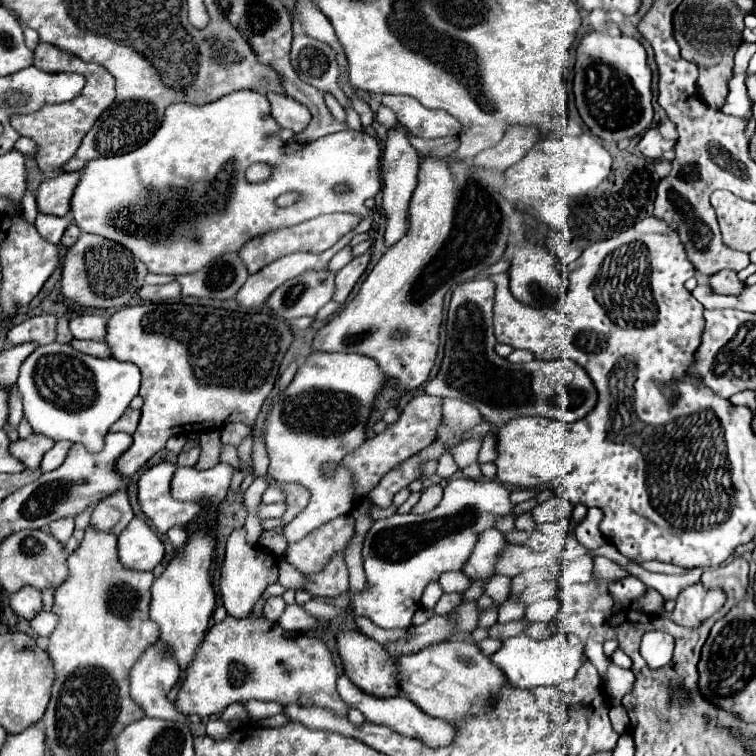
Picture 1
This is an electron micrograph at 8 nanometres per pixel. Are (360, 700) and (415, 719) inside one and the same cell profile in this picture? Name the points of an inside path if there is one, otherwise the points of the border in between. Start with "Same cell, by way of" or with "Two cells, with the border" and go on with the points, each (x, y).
Same cell, by way of (390, 710)

